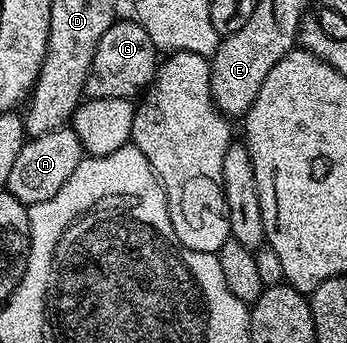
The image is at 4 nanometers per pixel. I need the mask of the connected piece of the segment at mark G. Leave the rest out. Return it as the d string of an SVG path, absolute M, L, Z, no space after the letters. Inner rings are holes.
M135 18L117 19L116 23L110 26L110 30L102 34L98 50L94 50L94 62L86 78L84 95L89 100L98 98L132 100L139 97L155 80L157 67L158 50L154 42L150 42L150 34L142 30L142 26Z

